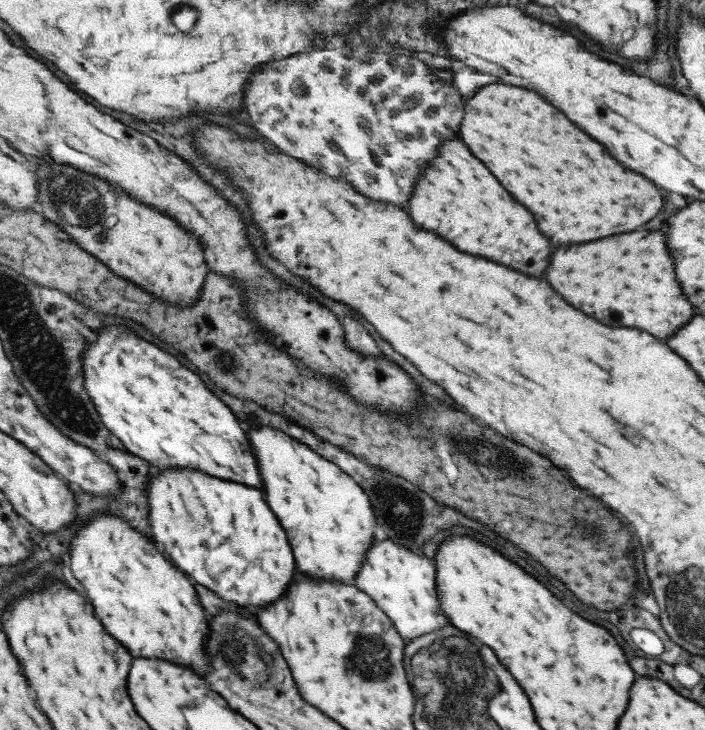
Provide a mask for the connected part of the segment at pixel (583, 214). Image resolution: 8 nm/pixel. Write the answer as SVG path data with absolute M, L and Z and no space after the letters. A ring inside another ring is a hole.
M507 84L483 86L465 104L461 138L537 216L541 232L553 244L591 242L631 232L649 222L663 206L663 194L649 180L615 162L607 148L603 154L603 144L583 134L533 90Z

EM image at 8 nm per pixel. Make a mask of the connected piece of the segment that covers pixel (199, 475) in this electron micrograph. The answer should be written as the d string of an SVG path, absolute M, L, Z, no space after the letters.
M167 467L167 469L158 468L159 472L151 472L151 479L149 479L149 507L151 508L149 520L151 520L152 534L154 542L160 547L173 564L177 564L177 568L183 570L187 576L195 578L202 586L207 586L209 590L221 594L223 598L237 602L241 606L265 606L269 602L275 602L279 596L283 596L283 592L289 588L289 584L293 582L293 574L297 570L295 564L295 554L293 548L289 544L288 533L285 531L284 525L279 524L280 520L277 518L276 513L269 507L266 494L260 488L253 486L245 486L245 484L237 483L237 481L225 480L217 476L207 475L203 471L192 468L177 468Z

